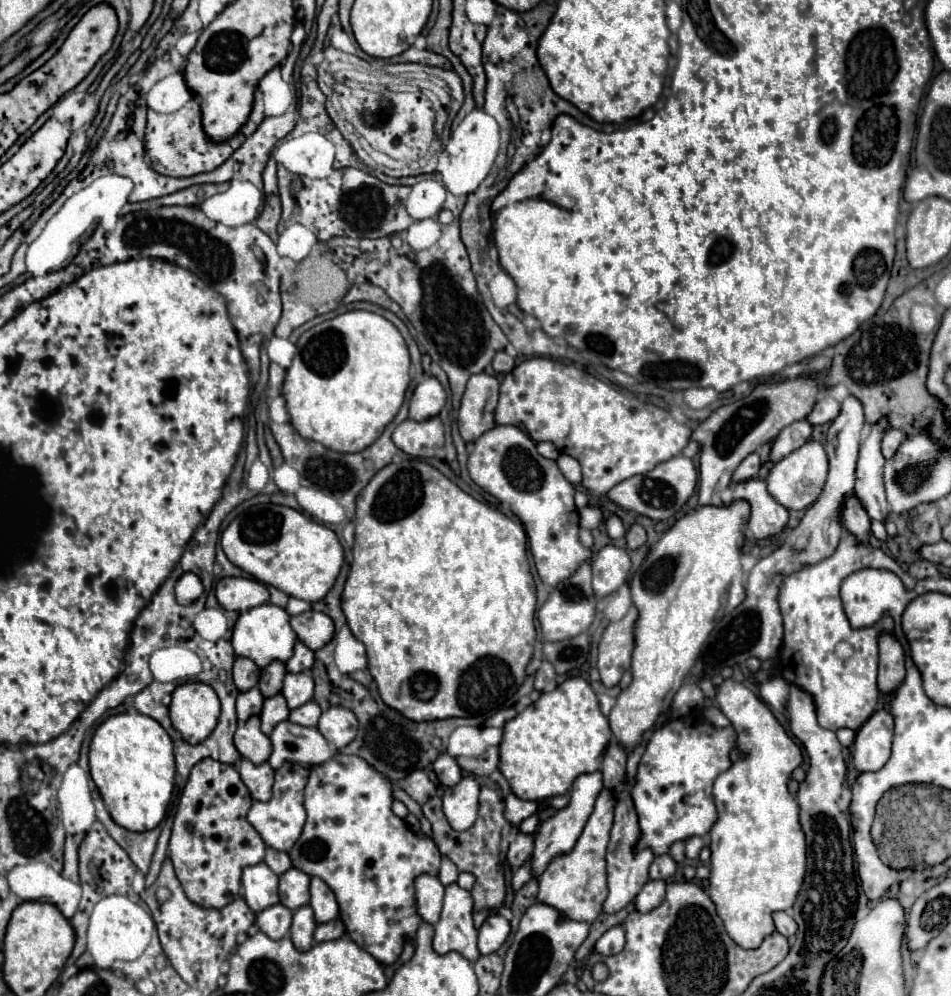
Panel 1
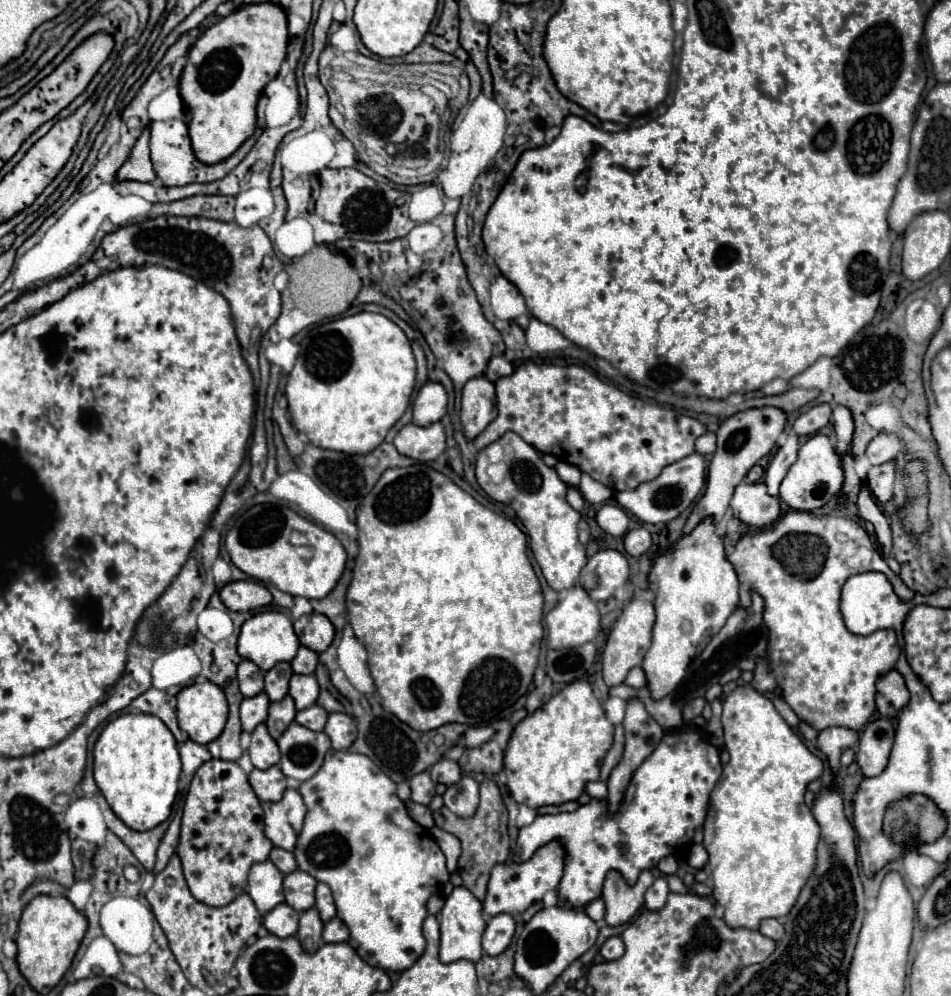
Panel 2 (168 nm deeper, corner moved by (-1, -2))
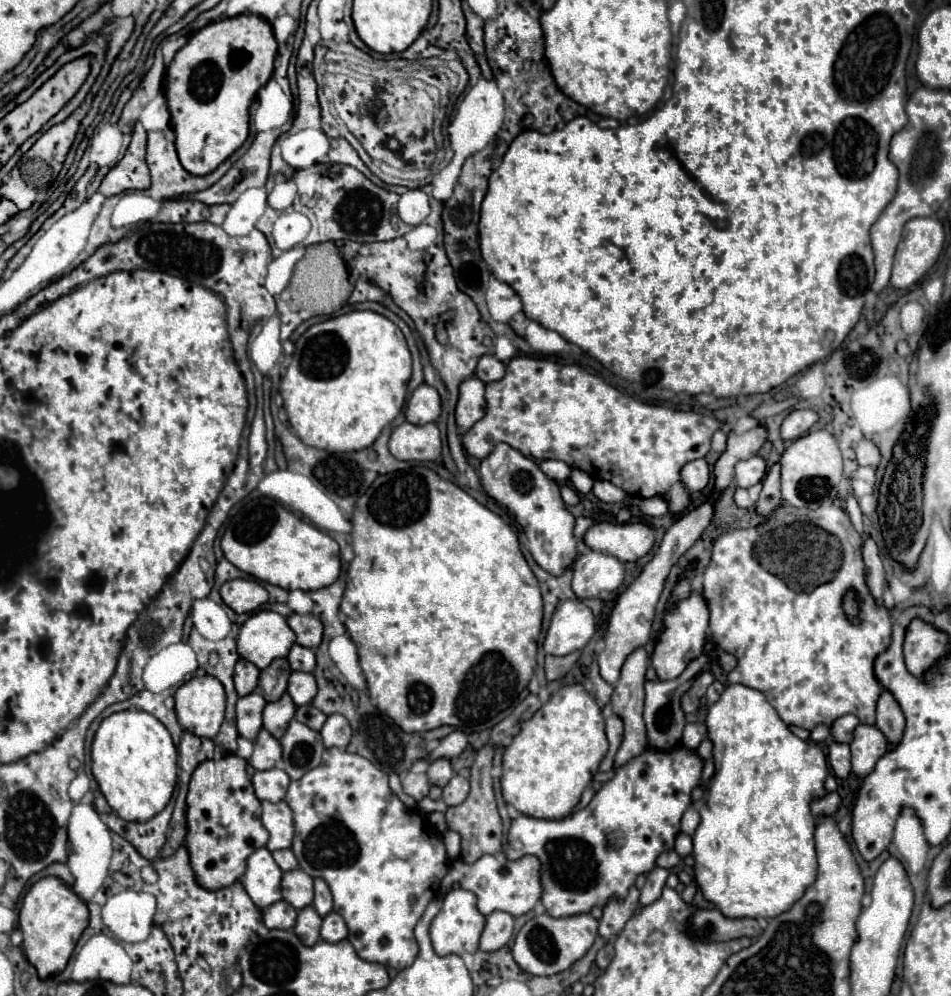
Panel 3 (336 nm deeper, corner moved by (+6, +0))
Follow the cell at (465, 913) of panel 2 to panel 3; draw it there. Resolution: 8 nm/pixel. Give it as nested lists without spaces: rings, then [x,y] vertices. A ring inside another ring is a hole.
[[[452,889],[444,897],[444,905],[430,925],[432,947],[438,955],[450,955],[450,953],[462,955],[464,951],[474,953],[478,949],[478,941],[480,941],[484,925],[486,925],[486,917],[476,909],[474,893],[470,893],[466,889]]]

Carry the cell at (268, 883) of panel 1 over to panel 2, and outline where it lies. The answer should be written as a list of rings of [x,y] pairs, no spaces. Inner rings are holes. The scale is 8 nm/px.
[[[271,861],[255,863],[249,871],[249,895],[261,915],[285,901],[283,897],[283,875]]]

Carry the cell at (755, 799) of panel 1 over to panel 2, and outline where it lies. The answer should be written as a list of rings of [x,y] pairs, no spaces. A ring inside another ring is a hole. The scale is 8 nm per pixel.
[[[751,685],[737,687],[725,697],[721,723],[725,731],[725,749],[731,759],[711,793],[711,807],[703,827],[703,845],[709,853],[713,897],[725,909],[725,923],[729,927],[757,931],[765,917],[783,917],[791,911],[805,881],[815,869],[819,825],[805,805],[803,795],[807,791],[807,783],[821,777],[823,763],[803,745],[795,731],[777,713],[773,703]]]

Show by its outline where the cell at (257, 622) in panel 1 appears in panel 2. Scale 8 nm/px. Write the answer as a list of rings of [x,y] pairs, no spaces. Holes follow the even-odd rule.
[[[261,611],[241,625],[237,651],[243,659],[257,663],[257,667],[261,671],[269,671],[275,663],[291,661],[293,655],[297,655],[297,649],[299,649],[299,639],[293,631],[291,619],[287,615],[283,615],[281,611]]]

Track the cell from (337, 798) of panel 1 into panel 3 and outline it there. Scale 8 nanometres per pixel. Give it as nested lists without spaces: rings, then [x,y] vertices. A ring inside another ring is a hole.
[[[336,747],[326,749],[326,753],[322,757],[322,763],[316,769],[310,769],[310,773],[306,773],[302,779],[290,783],[284,801],[294,811],[294,831],[296,831],[296,835],[294,835],[292,851],[294,851],[296,859],[298,859],[298,863],[300,863],[300,869],[306,871],[310,877],[320,877],[320,879],[324,879],[328,883],[328,887],[332,891],[332,897],[334,897],[334,911],[344,917],[344,921],[348,925],[348,931],[350,931],[348,941],[354,945],[356,953],[364,961],[382,963],[382,965],[386,965],[390,969],[396,969],[396,971],[410,967],[412,961],[418,955],[418,943],[414,939],[414,927],[420,921],[420,917],[422,917],[426,905],[430,903],[430,899],[436,895],[442,877],[448,873],[448,857],[446,857],[444,841],[440,841],[440,835],[436,835],[428,827],[428,823],[424,821],[424,817],[418,811],[408,811],[408,807],[392,793],[392,789],[388,787],[388,775],[386,773],[382,773],[378,767],[374,767],[364,757],[342,751],[342,749],[336,749]]]

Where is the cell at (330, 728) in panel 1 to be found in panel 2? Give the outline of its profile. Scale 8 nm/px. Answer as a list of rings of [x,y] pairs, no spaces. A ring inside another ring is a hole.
[[[329,713],[325,733],[329,735],[333,749],[349,749],[357,737],[357,725],[345,713]]]

